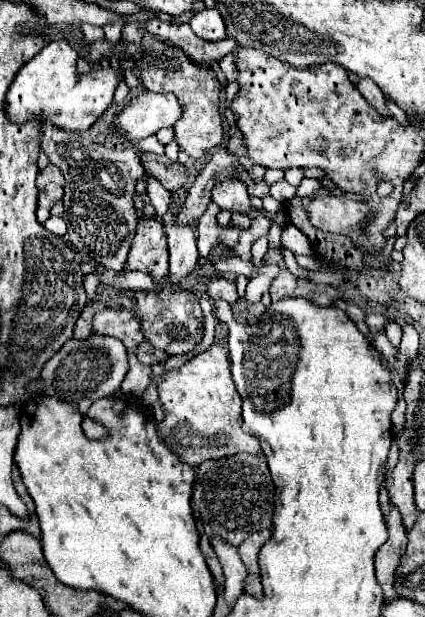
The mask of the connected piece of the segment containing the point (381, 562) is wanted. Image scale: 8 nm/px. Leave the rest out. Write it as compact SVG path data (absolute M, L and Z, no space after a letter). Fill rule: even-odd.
M391 506L391 512L387 516L387 532L389 538L387 542L381 546L381 550L375 554L375 572L377 572L377 582L381 584L383 592L385 592L385 600L395 600L399 598L399 594L393 588L393 574L395 568L399 566L401 554L405 552L407 546L407 534L401 522L401 514L397 512L395 506Z

